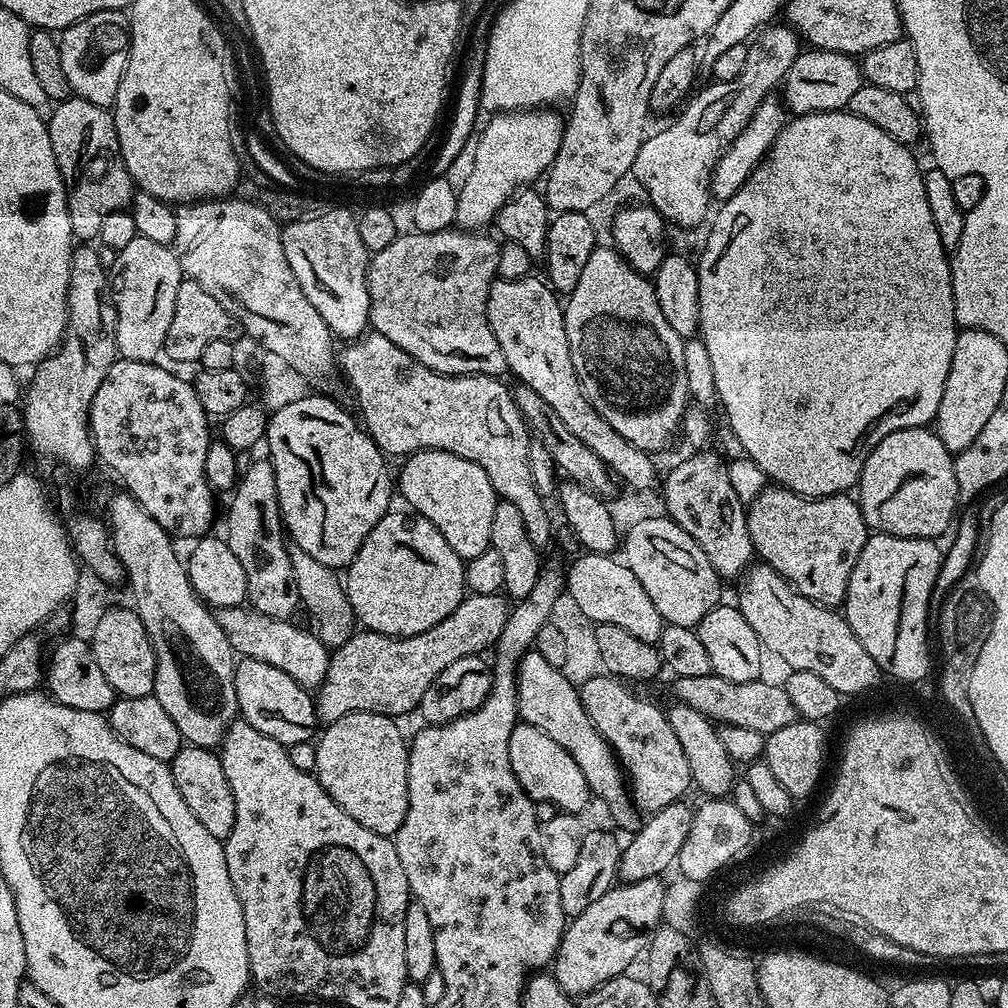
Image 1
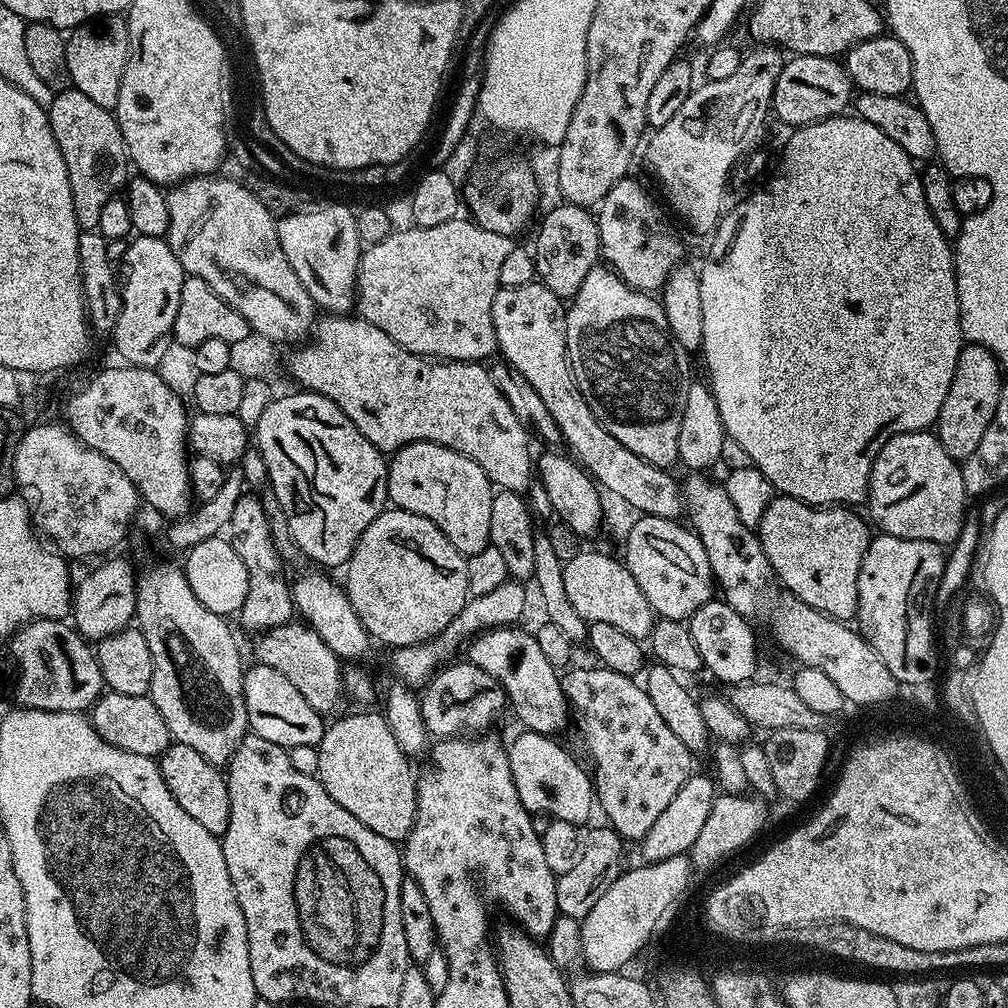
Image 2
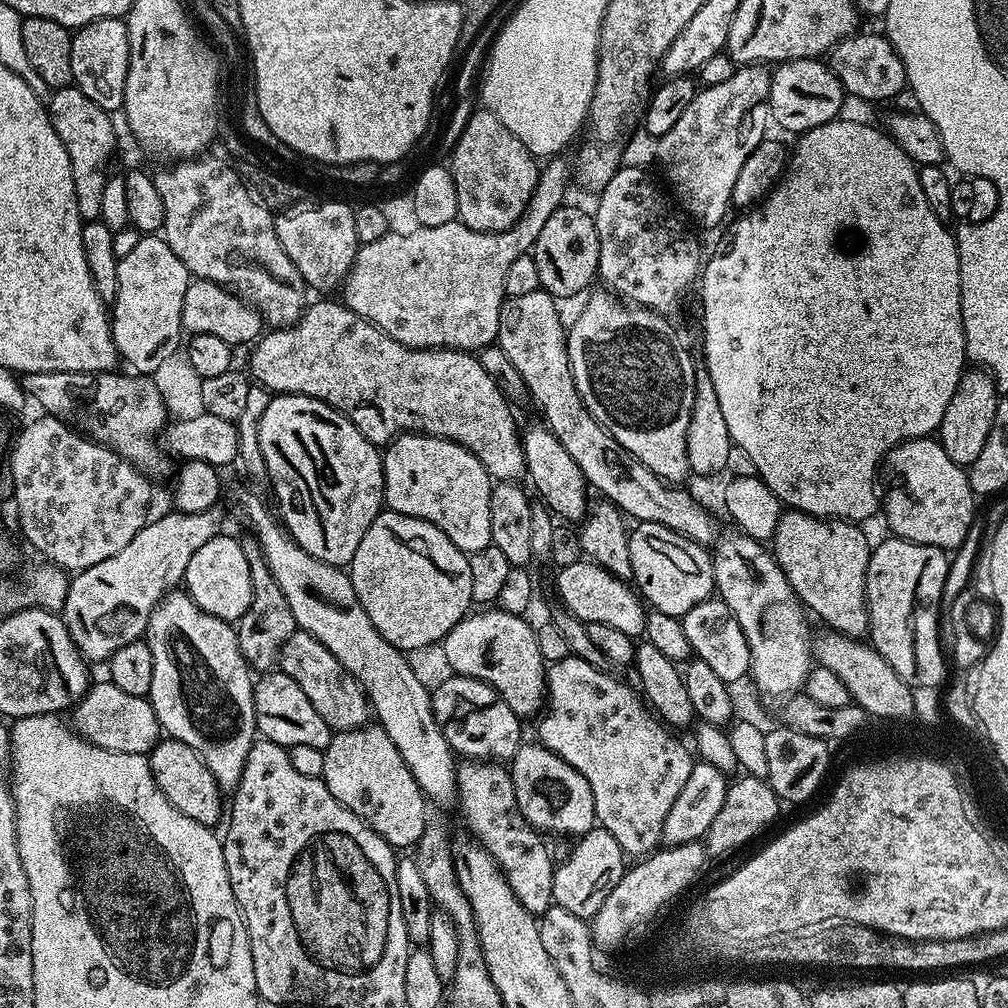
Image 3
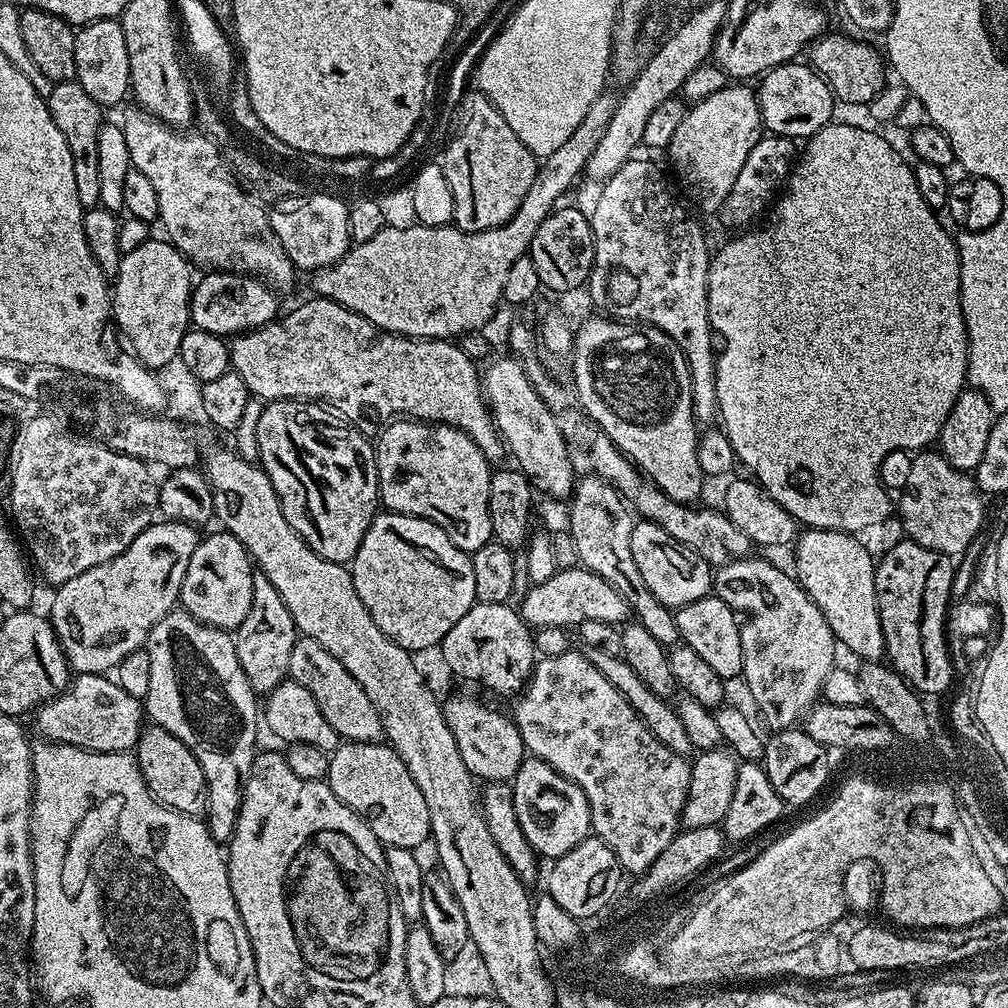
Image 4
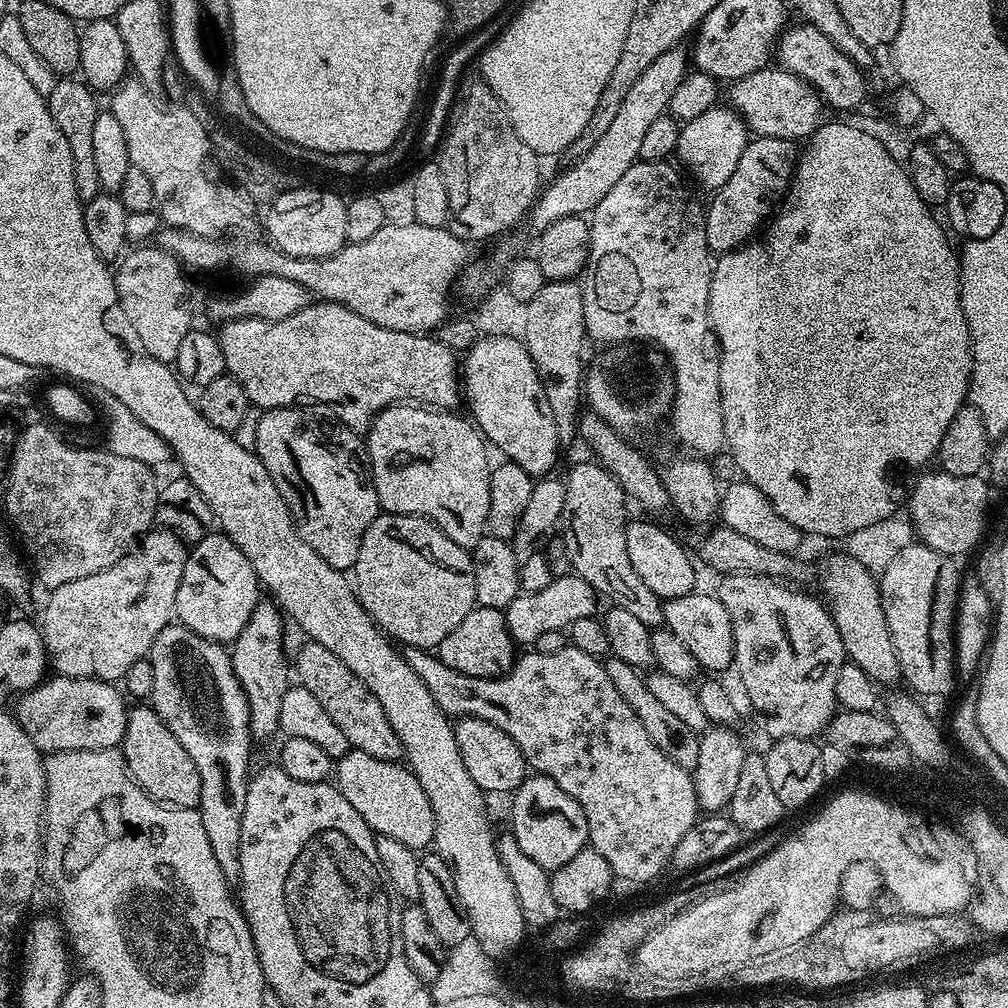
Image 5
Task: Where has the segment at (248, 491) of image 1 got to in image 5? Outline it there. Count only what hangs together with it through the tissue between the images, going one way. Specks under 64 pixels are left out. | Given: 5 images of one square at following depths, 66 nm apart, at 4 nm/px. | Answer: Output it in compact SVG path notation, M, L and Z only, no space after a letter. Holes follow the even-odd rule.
M262 598L250 614L250 622L242 626L242 634L230 645L232 669L246 696L253 741L277 735L280 727L282 694L290 686L290 664L284 661L284 624L281 609L271 599Z

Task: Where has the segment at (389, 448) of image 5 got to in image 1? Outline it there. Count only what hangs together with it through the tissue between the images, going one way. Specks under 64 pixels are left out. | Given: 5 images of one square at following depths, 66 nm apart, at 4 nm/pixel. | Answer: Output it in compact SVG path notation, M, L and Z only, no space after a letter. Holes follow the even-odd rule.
M433 448L414 452L401 464L404 465L400 468L400 480L398 476L399 495L400 492L404 495L405 502L409 504L407 507L415 515L430 521L442 538L450 542L450 550L454 550L454 554L466 562L470 558L478 558L478 554L492 547L490 526L494 526L498 497L482 466L474 466L474 462L458 458L458 454Z

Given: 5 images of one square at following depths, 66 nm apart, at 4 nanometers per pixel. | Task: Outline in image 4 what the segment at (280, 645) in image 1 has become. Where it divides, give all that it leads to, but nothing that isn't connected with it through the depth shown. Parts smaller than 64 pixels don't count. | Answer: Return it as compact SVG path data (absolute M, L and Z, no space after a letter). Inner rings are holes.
M307 638L297 639L294 650L290 650L290 666L288 676L298 681L310 694L314 694L314 702L318 702L318 710L322 710L322 715L326 717L326 722L334 726L336 733L340 735L341 741L377 743L384 736L382 718L378 710L374 710L374 702L366 698L366 690L358 686L358 678L334 658L316 640Z

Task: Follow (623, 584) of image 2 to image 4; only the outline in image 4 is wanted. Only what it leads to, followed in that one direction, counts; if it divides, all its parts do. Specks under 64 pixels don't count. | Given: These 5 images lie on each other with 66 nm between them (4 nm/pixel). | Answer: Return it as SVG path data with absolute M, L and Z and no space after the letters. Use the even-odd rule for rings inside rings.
M583 566L576 568L561 567L547 582L533 584L529 587L528 593L519 601L518 611L527 623L528 627L535 630L538 628L563 628L571 629L587 620L594 622L606 622L607 624L623 625L629 619L630 609L628 604L606 582L606 578L598 578Z

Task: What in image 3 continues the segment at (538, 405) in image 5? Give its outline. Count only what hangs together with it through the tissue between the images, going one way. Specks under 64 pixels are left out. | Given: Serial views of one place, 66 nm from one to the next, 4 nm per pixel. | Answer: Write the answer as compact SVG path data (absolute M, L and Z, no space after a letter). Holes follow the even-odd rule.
M546 426L540 428L532 428L527 433L523 433L524 457L526 458L527 479L532 479L532 484L536 487L535 495L544 501L544 507L549 512L560 516L564 520L583 521L589 507L590 489L582 470L578 470L578 462L574 462L574 458L570 458L570 453L562 447L562 442L558 442L558 438Z

